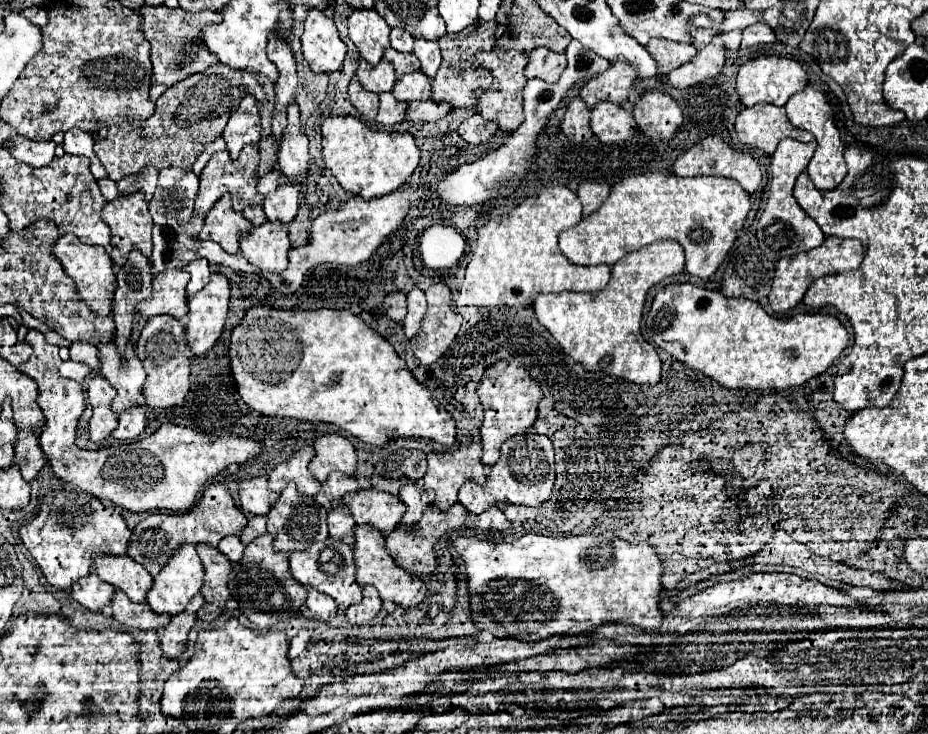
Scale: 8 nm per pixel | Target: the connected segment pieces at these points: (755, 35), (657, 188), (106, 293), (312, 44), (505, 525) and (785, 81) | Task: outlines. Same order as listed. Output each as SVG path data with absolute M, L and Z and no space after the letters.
M754 24L754 26L748 26L742 34L742 44L740 48L750 48L750 46L758 46L758 44L768 44L768 42L774 42L774 32L770 30L770 26L766 24Z
M650 172L650 174L638 174L628 176L620 180L608 200L588 218L582 218L578 226L568 228L560 234L560 250L562 254L578 266L614 266L622 256L654 242L662 240L676 240L682 244L686 252L686 272L692 276L698 276L702 280L708 280L722 260L726 258L728 250L732 248L738 232L744 226L744 220L750 212L750 196L742 190L742 186L736 180L730 178L714 178L714 176L696 176L696 178L676 178L674 174L662 174L662 172Z
M62 234L54 244L54 256L58 256L66 274L74 280L76 290L78 290L80 298L84 298L88 308L96 316L110 316L112 298L114 298L118 284L116 284L116 274L112 270L112 260L110 260L108 252L102 246L82 244L74 234Z
M318 8L308 10L302 54L314 72L336 72L346 56L346 44L340 40L334 20Z
M490 508L490 510L482 512L480 516L486 516L486 530L490 530L490 528L492 530L508 530L512 526L512 522L498 508Z
M758 56L754 60L748 60L742 64L738 72L738 96L744 106L754 106L758 102L768 102L776 106L784 106L790 96L802 92L808 84L808 76L802 70L802 66L792 60L792 58L782 58L782 56Z

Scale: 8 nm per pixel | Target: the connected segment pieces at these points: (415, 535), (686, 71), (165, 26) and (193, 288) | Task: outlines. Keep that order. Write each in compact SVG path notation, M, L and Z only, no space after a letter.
M428 508L420 522L412 528L398 526L386 536L386 548L394 562L406 572L416 576L434 574L438 570L438 558L434 546L446 534L446 512Z
M714 36L712 42L704 46L690 62L682 64L678 70L666 76L668 84L676 90L686 90L708 78L714 78L716 74L720 74L724 66L724 60L726 60L724 56L726 56L726 50L722 46L722 40L720 36Z
M142 6L140 8L142 14L142 32L146 36L146 40L152 44L152 84L166 84L166 86L174 86L176 82L202 72L204 68L210 68L214 64L218 64L218 58L212 52L206 52L206 44L202 44L202 36L198 36L198 32L206 26L212 24L214 20L222 20L222 12L186 12L184 8L168 8L168 6Z
M196 258L194 262L190 262L190 266L184 268L186 272L190 272L192 280L190 280L190 292L186 292L188 296L196 294L200 288L204 288L206 280L210 278L210 266L208 266L208 260L206 258Z

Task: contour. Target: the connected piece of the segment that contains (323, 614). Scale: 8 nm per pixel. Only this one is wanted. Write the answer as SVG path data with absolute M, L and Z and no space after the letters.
M310 590L308 592L308 600L302 608L302 614L310 620L322 620L322 622L330 622L336 618L336 612L338 612L338 604L326 596L326 594L320 594L316 590Z

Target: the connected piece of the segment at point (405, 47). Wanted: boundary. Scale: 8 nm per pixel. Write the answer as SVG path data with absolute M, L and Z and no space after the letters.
M392 28L390 32L390 46L398 52L404 52L404 54L410 54L412 52L412 46L414 46L414 38L404 32L402 28Z

